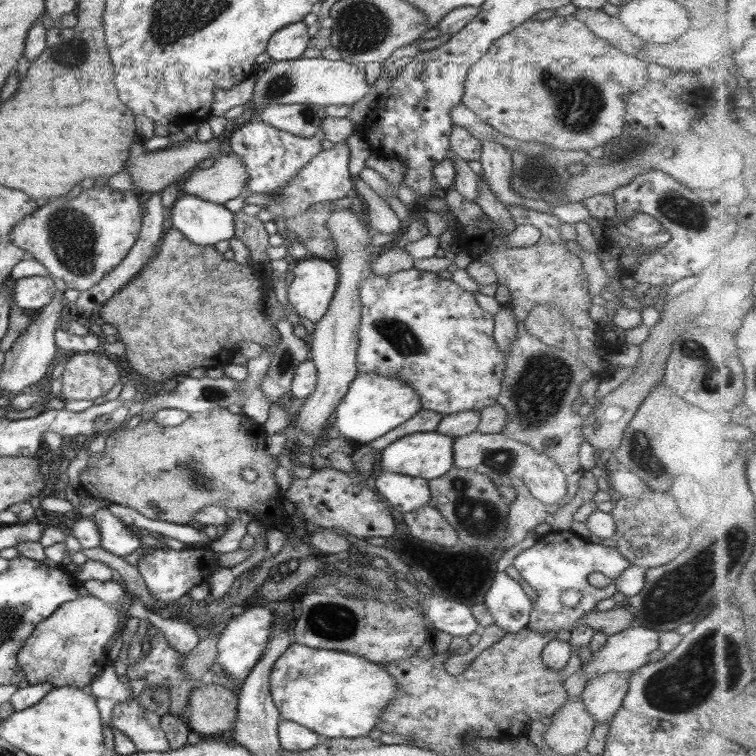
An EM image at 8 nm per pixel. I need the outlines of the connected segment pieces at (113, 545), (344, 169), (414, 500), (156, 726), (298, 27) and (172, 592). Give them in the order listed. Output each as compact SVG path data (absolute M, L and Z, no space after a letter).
M108 507L95 508L91 511L94 513L94 522L99 528L102 549L114 556L124 558L124 556L136 552L138 548L144 548L144 542L140 542L140 538L144 538L144 534L121 522L110 513Z
M346 143L335 144L328 150L320 151L314 158L305 164L283 187L272 191L272 200L264 207L276 218L292 218L308 210L309 206L326 202L328 200L338 200L346 198L354 193L354 175L348 171L350 160L350 149Z
M384 470L376 478L374 486L398 518L420 506L428 505L431 497L426 479Z
M137 686L134 699L117 703L112 711L111 727L121 730L136 745L138 752L166 752L168 740L160 727L160 716L142 708L137 701Z
M300 21L274 32L267 42L270 60L287 61L302 58L302 53L310 44L313 30Z
M208 546L191 549L175 550L170 547L150 548L152 552L140 556L138 570L151 592L160 604L167 608L172 602L176 602L184 596L194 586L208 581L212 576L213 570L217 568L217 553Z

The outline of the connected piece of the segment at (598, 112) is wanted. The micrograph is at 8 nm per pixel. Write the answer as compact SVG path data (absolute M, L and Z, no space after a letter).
M573 15L566 17L554 16L543 21L533 21L528 19L520 26L513 28L508 34L493 40L492 46L489 46L488 52L477 60L469 70L465 91L461 102L464 103L474 114L477 114L484 123L492 127L504 136L521 140L522 142L539 142L547 144L551 148L566 150L592 150L596 146L609 146L612 140L625 135L625 98L633 92L640 90L649 79L646 72L647 64L643 59L636 56L624 54L621 50L614 48L608 41L602 40L596 36L583 22L580 22Z

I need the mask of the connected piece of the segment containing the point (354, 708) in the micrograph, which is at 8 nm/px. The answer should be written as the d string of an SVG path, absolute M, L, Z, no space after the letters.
M290 643L272 665L270 694L280 718L291 720L330 738L357 738L375 728L381 714L397 697L395 678L383 665L337 650Z

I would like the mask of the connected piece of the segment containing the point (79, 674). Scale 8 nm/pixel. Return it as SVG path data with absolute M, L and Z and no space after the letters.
M91 594L78 596L76 600L62 604L56 612L32 629L17 652L17 665L24 673L26 682L30 685L49 682L56 688L64 685L81 689L87 688L97 673L111 664L111 660L106 656L107 642L119 625L119 618L122 615L128 615L127 613L126 603L108 605Z

